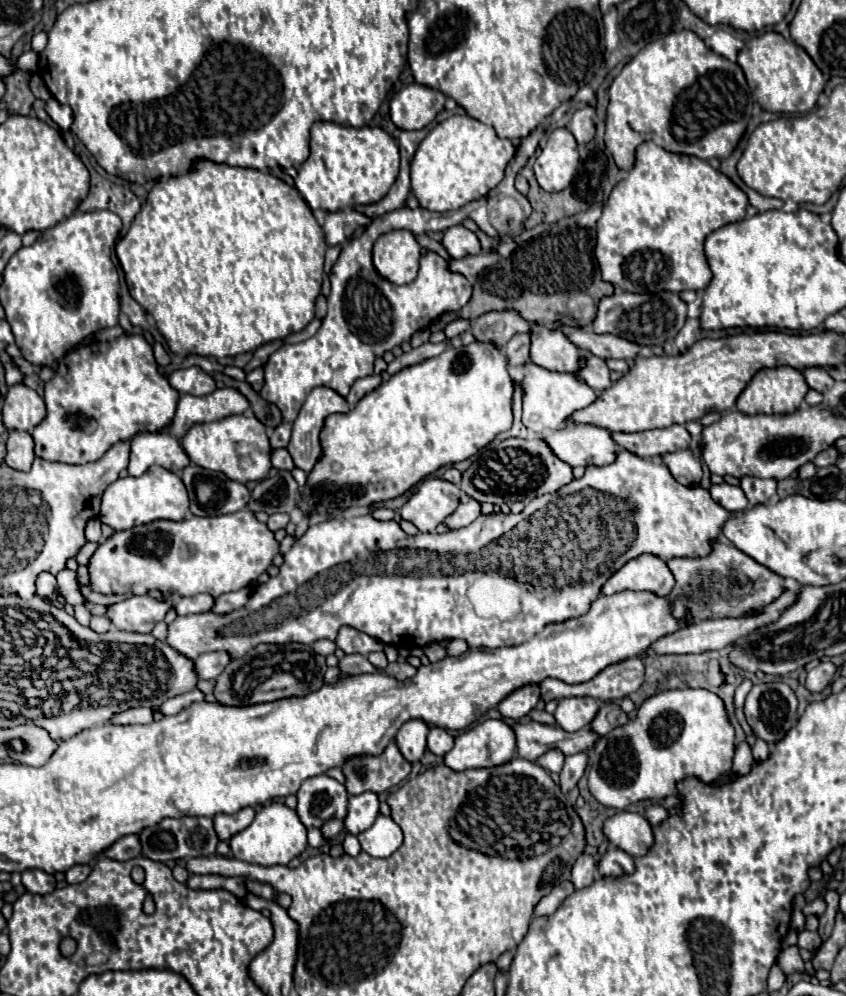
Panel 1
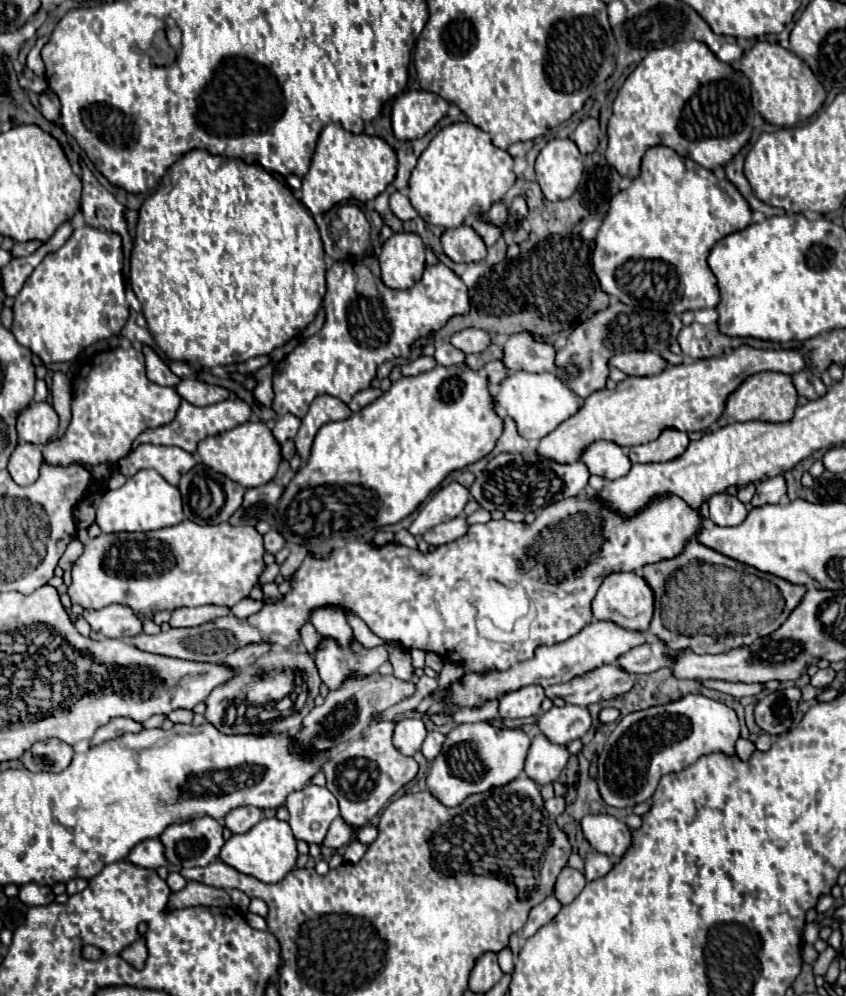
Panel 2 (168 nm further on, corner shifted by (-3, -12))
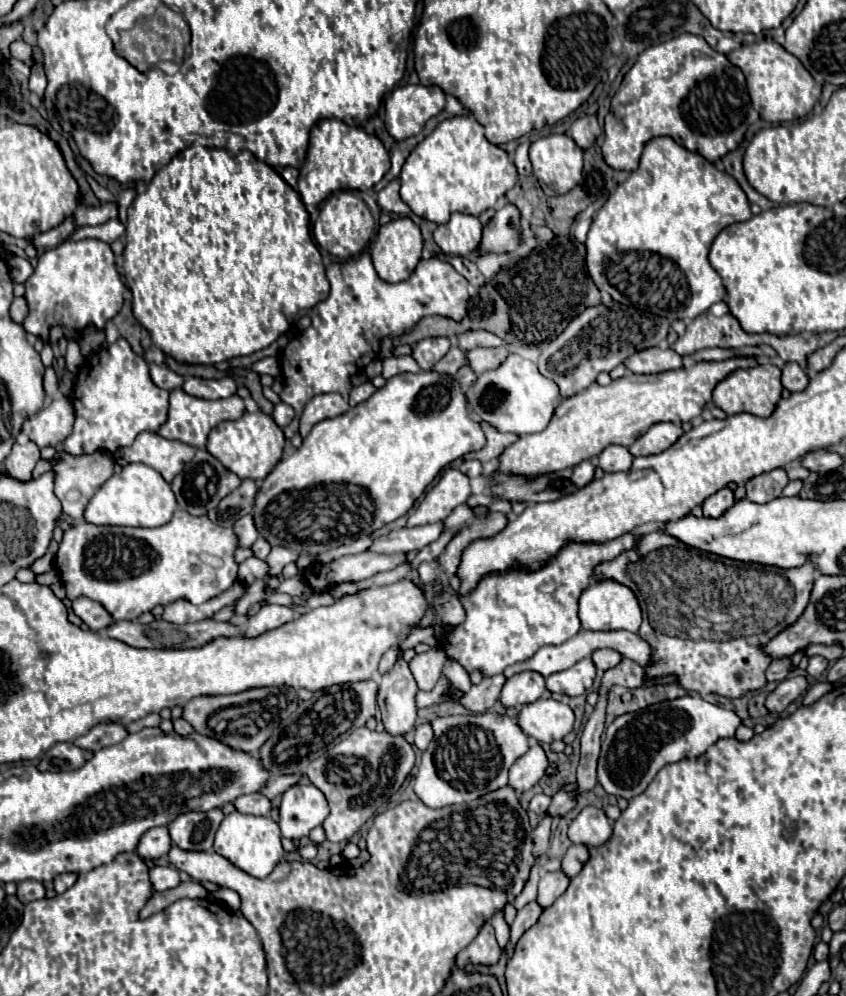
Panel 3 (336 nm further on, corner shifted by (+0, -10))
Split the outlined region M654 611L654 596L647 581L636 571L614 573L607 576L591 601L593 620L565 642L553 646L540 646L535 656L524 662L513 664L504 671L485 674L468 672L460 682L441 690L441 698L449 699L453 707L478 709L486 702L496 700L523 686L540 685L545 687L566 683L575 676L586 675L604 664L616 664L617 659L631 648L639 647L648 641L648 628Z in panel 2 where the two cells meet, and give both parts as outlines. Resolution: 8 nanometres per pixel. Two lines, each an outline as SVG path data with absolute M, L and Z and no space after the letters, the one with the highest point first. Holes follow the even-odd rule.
M636 571L614 573L607 576L600 585L596 596L591 601L591 612L594 620L610 621L620 628L626 628L633 632L647 636L651 617L654 611L654 596L647 581Z
M592 620L591 624L583 628L565 642L559 642L553 646L540 646L535 650L535 656L524 662L513 664L511 668L504 671L492 671L485 674L468 672L460 682L452 684L446 690L441 690L441 698L449 699L453 707L478 709L486 702L496 700L523 686L540 685L545 687L554 684L566 683L575 676L586 675L595 668L604 664L616 664L617 659L631 648L646 644L647 636L639 632L633 632L626 628L620 628L610 621Z

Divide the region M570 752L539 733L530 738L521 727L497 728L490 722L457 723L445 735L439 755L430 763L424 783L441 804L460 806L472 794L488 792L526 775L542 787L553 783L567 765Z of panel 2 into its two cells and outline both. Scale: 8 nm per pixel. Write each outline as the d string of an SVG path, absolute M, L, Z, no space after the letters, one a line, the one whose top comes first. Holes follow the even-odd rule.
M490 722L457 723L445 735L439 755L430 763L424 783L441 804L460 806L472 794L488 792L509 784L524 775L524 763L531 746L530 738L521 727L497 728Z
M539 733L532 738L524 763L524 775L542 787L553 783L567 765L570 752Z

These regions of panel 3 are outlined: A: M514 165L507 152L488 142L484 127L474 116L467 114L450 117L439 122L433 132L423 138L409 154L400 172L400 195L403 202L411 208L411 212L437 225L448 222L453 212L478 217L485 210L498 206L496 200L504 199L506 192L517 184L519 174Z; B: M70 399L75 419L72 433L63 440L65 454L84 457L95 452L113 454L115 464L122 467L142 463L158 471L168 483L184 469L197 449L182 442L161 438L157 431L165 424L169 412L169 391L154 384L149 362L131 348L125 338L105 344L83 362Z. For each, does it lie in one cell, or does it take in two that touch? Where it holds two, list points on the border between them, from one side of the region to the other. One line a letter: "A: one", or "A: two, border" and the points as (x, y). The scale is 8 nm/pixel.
A: one
B: two, border (156, 433), (153, 431), (142, 431), (131, 444), (120, 447), (113, 455)

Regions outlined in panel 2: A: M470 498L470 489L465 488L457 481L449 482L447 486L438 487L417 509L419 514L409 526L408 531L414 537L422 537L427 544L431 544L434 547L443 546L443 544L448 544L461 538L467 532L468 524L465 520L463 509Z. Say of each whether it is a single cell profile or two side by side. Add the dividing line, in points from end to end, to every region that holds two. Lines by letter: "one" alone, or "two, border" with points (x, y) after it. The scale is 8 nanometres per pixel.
A: two, border (463, 515), (461, 514), (452, 519), (437, 523), (422, 536)

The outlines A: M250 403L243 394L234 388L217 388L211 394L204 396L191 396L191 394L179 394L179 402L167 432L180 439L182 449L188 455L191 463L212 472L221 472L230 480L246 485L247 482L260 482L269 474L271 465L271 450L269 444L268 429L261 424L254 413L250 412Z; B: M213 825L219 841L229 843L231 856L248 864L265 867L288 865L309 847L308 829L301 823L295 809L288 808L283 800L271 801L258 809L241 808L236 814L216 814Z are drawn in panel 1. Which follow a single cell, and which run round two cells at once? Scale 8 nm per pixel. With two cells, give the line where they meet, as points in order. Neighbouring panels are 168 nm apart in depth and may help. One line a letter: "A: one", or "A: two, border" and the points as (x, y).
A: two, border (249, 412), (228, 415), (213, 421), (194, 423), (180, 440)
B: two, border (256, 808), (252, 821), (244, 829), (238, 831), (229, 842)

